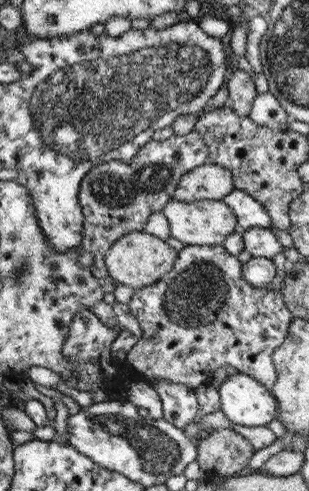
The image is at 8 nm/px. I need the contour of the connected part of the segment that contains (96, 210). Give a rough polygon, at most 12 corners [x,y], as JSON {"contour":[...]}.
{"contour":[[192,129],[92,167],[78,189],[90,273],[141,232],[184,173],[209,163]]}

